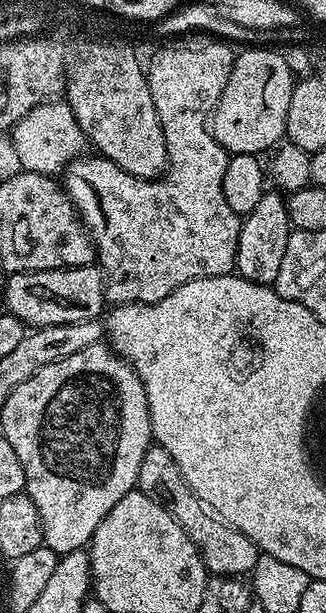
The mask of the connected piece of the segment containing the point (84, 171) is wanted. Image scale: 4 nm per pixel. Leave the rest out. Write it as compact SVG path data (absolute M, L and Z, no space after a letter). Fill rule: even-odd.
M209 44L206 48L161 48L147 64L151 98L163 126L169 155L169 167L164 176L156 180L132 176L100 154L93 154L90 160L72 160L64 169L65 195L73 201L93 242L96 263L105 277L105 298L110 305L154 304L187 282L204 276L227 276L236 269L242 217L237 216L235 210L227 206L227 198L223 198L223 174L227 171L230 153L219 146L211 131L213 110L223 94L223 86L227 86L234 55L234 49L225 44Z

